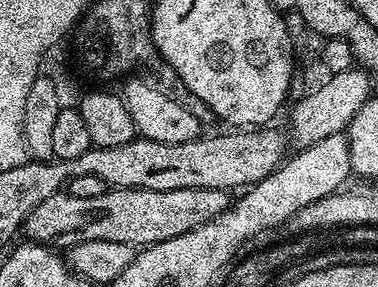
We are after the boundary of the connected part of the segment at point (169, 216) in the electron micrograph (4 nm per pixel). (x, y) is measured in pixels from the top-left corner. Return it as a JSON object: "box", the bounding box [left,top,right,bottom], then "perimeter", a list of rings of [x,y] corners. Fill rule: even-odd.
{"box":[23,187,231,249],"perimeter":[[[114,187],[99,193],[99,197],[75,197],[62,189],[51,197],[39,201],[31,213],[27,213],[23,235],[30,243],[44,243],[49,249],[72,249],[76,243],[87,241],[115,241],[119,245],[131,245],[134,249],[149,247],[159,241],[171,241],[179,233],[191,233],[207,221],[222,215],[231,206],[231,195],[220,187],[192,187],[191,189],[139,189],[138,187]]]}

